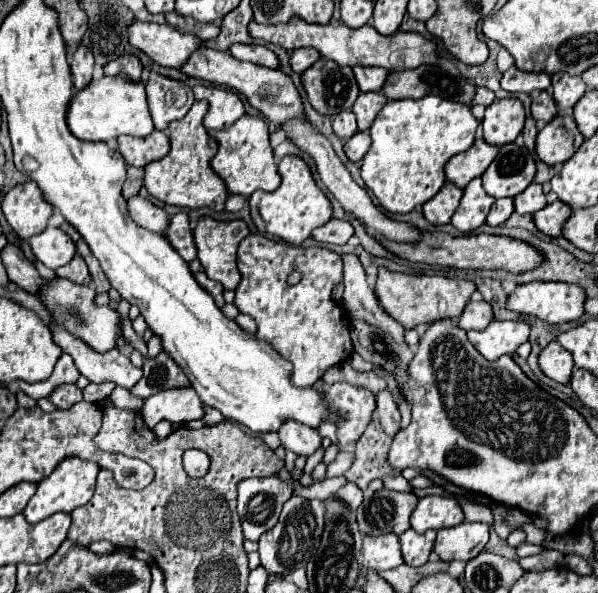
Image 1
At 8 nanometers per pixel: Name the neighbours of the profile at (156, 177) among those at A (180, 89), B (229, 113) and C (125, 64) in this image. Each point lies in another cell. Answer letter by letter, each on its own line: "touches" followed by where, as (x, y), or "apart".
A: touches (182, 116)
B: touches (206, 114)
C: apart

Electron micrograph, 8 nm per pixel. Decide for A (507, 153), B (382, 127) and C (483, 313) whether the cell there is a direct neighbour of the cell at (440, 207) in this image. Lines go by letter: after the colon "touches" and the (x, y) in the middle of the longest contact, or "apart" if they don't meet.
A: apart
B: touches (434, 194)
C: apart

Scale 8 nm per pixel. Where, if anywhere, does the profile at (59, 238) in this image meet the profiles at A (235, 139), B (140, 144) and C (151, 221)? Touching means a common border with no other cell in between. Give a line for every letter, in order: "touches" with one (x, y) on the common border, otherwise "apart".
A: apart
B: apart
C: apart

